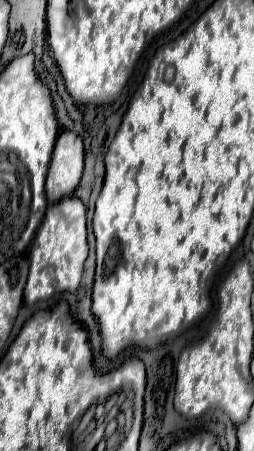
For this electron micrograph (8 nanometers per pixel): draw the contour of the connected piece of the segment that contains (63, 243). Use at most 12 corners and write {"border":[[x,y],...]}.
{"border":[[51,204],[29,252],[25,304],[75,292],[85,204]]}

